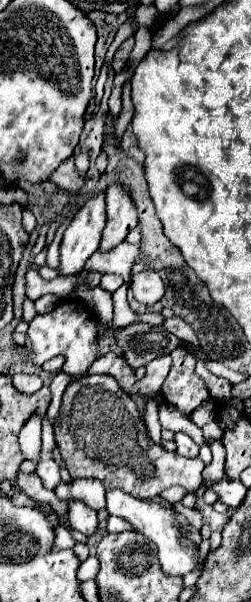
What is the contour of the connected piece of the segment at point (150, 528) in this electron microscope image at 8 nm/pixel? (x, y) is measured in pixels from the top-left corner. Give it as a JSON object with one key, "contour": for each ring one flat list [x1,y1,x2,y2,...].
{"contour":[[112,489,112,491,106,491,106,509,110,515,122,517,128,523,132,523,138,533,146,535,158,547,158,559,160,559,162,571,166,575,184,577,186,573,190,573,198,567,196,545,192,545,186,537,182,537,184,525,180,525,176,521,176,511,172,507,162,507,160,503,154,503,154,501,142,501,120,489]]}

